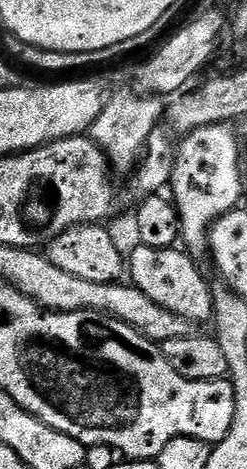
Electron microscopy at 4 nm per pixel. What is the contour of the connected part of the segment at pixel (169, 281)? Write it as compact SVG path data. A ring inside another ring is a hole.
M135 246L135 251L128 255L128 275L133 286L140 288L156 305L164 305L164 309L172 309L180 317L189 319L191 324L198 325L211 318L214 314L214 293L211 284L206 284L198 267L189 259L185 250L152 249L151 247Z

